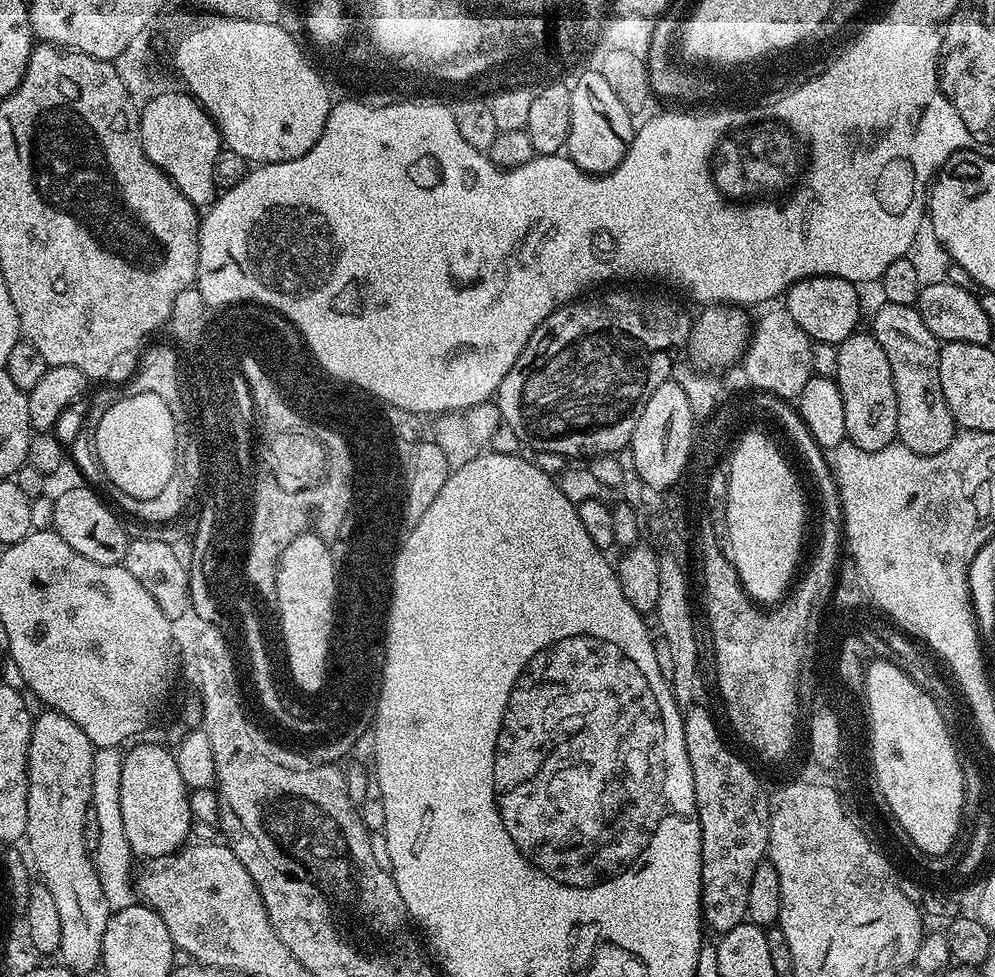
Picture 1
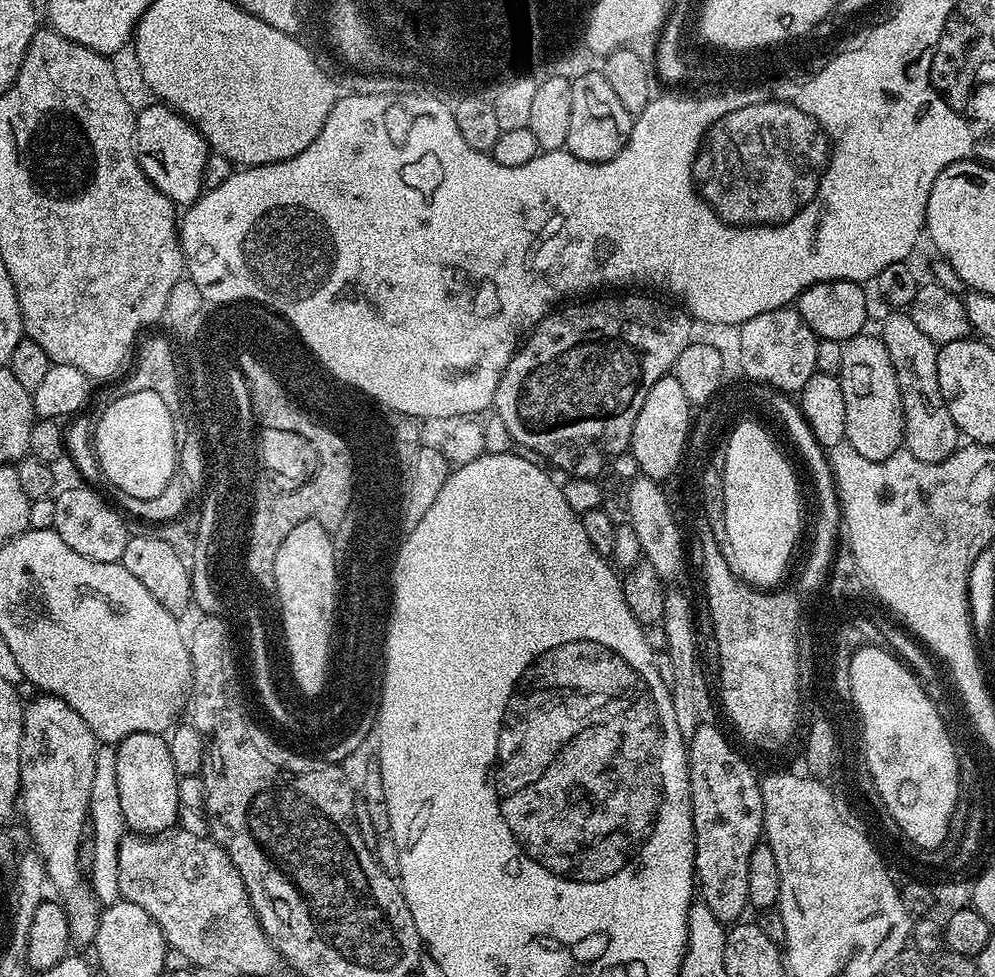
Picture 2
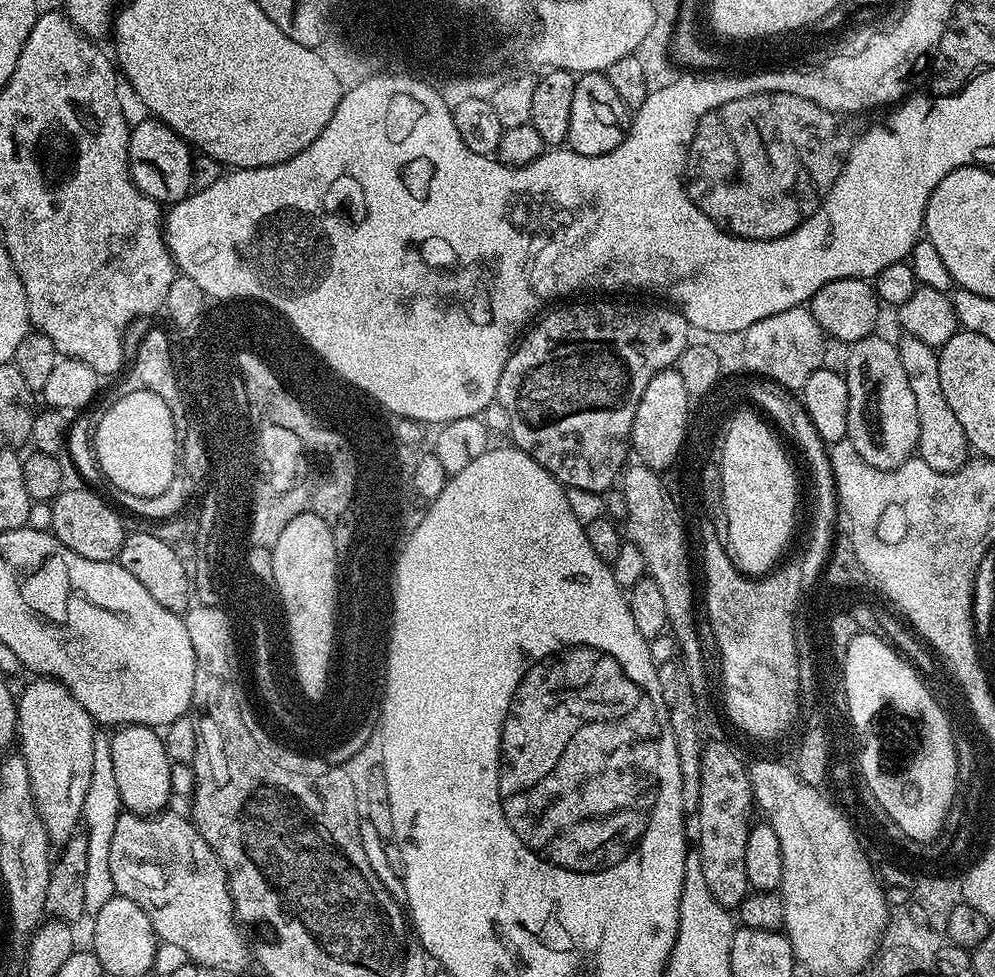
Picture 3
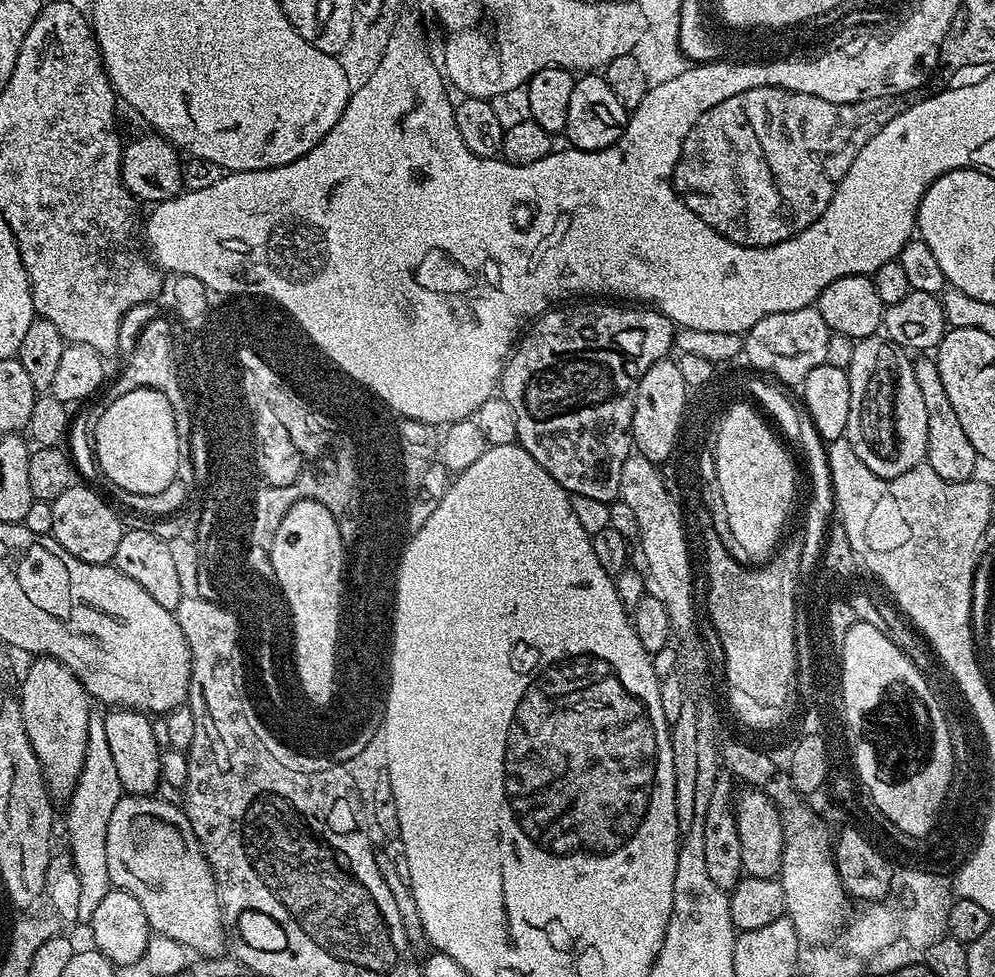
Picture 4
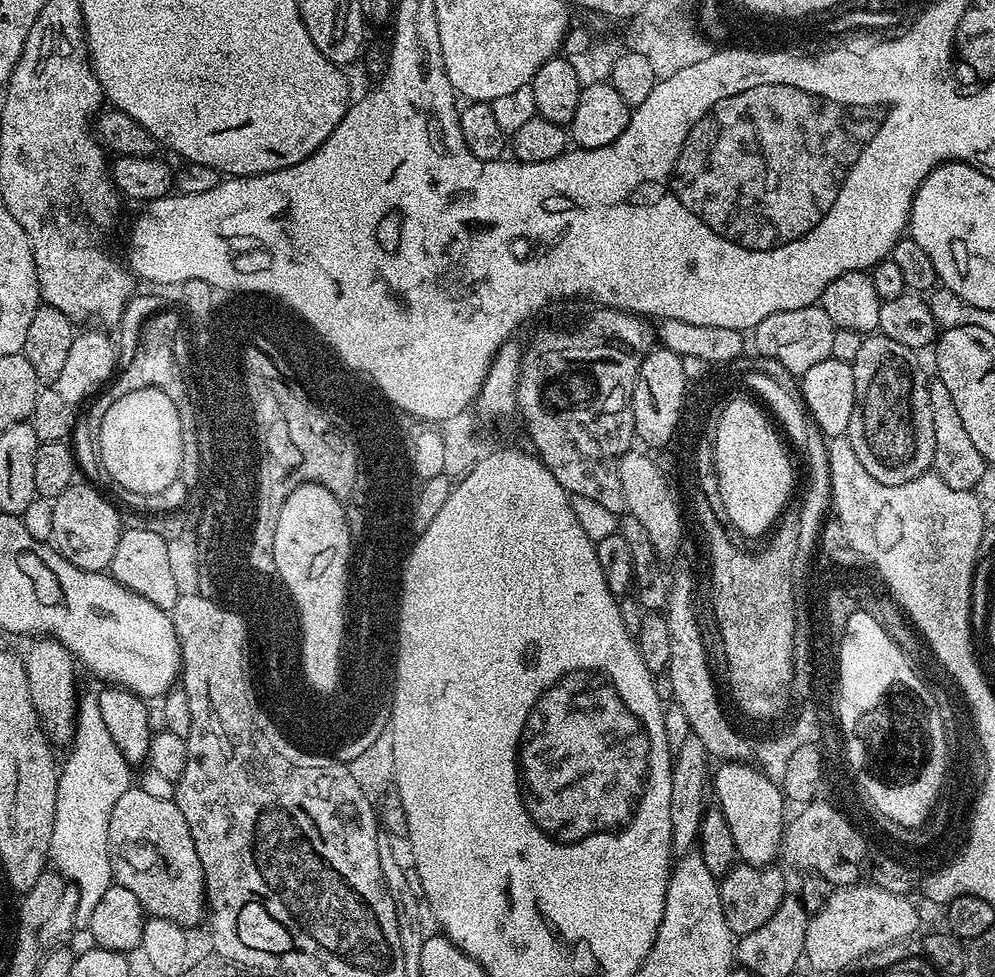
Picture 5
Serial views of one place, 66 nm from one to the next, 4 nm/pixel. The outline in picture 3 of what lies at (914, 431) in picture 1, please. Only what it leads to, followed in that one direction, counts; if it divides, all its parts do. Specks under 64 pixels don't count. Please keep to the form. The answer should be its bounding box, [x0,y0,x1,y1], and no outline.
[898,335,970,472]

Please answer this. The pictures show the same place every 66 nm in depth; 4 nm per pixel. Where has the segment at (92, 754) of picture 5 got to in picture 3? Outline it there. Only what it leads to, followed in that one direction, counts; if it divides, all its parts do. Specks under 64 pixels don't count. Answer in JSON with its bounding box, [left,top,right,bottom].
[83,735,122,914]

